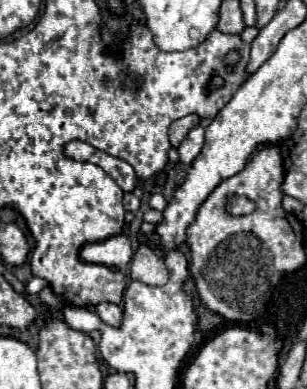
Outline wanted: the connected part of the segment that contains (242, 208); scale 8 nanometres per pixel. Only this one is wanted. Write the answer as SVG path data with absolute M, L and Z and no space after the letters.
M232 196L232 200L228 200L226 204L226 212L230 216L246 216L256 208L254 202L250 202L246 196Z

